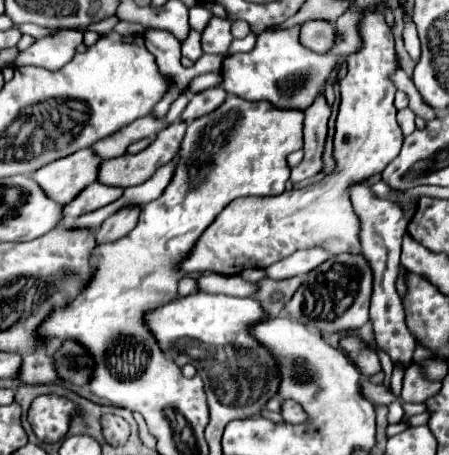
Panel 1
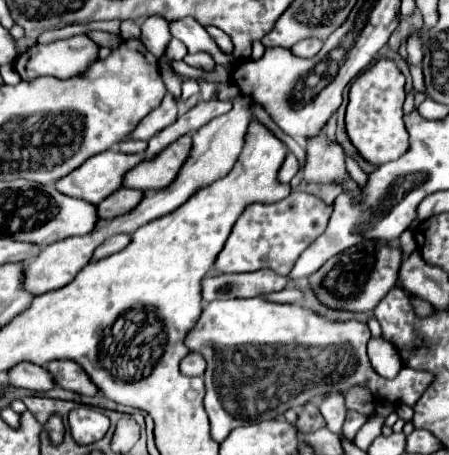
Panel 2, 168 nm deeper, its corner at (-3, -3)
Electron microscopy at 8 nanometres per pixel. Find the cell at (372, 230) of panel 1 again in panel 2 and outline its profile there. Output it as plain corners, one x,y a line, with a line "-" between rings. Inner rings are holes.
325,135
313,137
305,145
307,163
303,167
303,179
315,183
341,183
345,189
355,191
357,183
351,181
345,169
345,153
337,143
331,143

